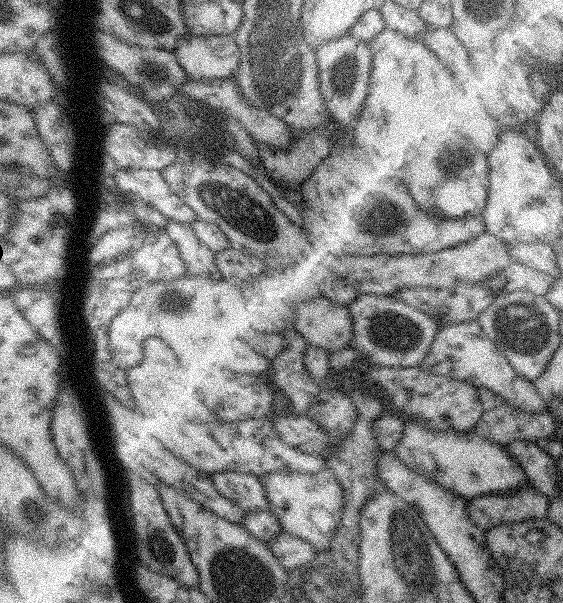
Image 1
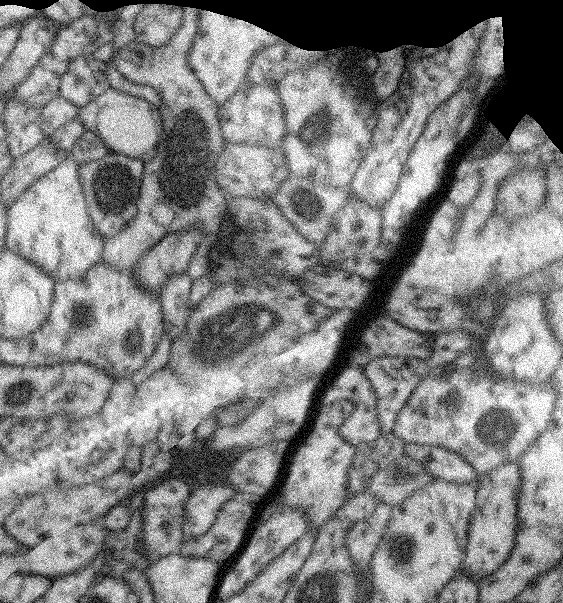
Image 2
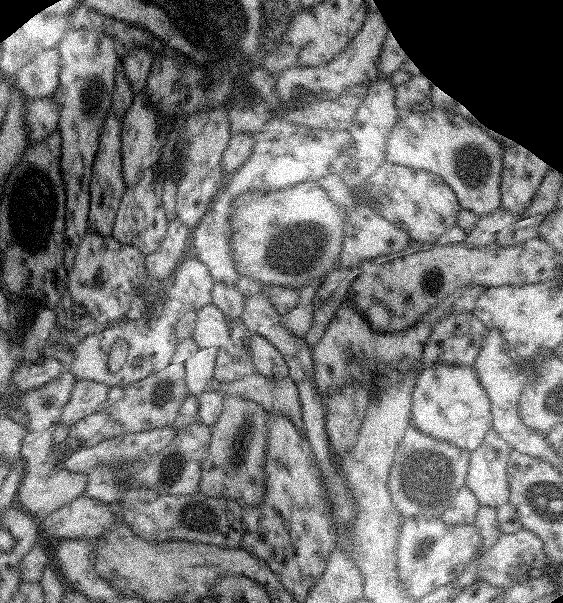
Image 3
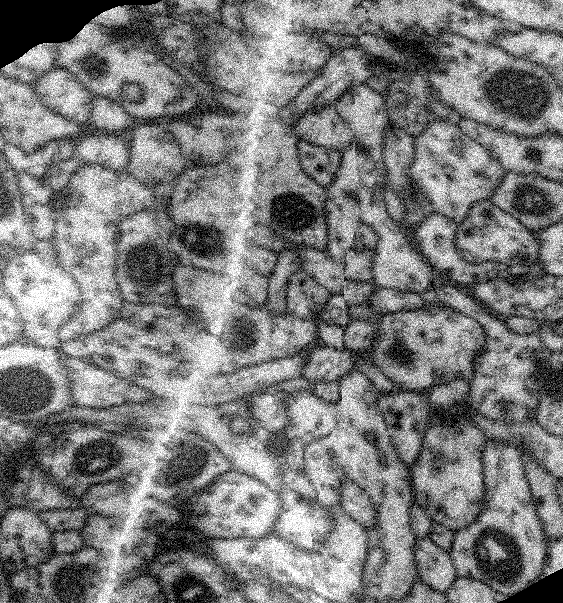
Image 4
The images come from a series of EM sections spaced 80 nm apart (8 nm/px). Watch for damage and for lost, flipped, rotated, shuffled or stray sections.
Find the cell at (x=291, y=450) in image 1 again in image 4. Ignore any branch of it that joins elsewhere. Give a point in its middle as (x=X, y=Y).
(x=490, y=233)

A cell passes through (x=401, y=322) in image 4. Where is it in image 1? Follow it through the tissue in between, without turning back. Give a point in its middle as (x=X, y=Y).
(x=394, y=335)

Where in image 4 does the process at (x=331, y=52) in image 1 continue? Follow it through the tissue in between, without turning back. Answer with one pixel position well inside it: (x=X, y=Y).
(x=178, y=466)

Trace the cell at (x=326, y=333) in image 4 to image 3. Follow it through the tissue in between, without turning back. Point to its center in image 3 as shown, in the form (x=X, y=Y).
(x=224, y=298)

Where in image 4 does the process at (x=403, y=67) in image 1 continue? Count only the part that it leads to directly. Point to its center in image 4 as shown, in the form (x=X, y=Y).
(x=235, y=504)

